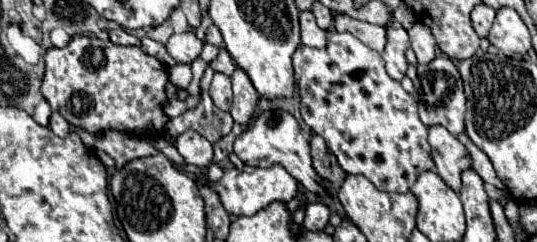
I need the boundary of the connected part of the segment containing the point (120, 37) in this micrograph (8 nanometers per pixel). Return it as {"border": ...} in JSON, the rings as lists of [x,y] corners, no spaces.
{"border":[[[118,29],[118,31],[108,31],[110,35],[110,41],[116,43],[116,45],[140,45],[140,39],[126,33],[124,29]]]}

